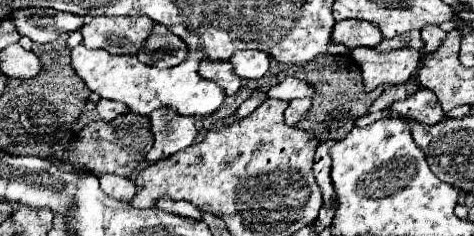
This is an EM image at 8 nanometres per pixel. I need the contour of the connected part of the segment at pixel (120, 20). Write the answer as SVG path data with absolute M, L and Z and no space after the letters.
M98 16L82 28L86 48L102 48L110 54L138 54L150 38L154 22L146 16Z

